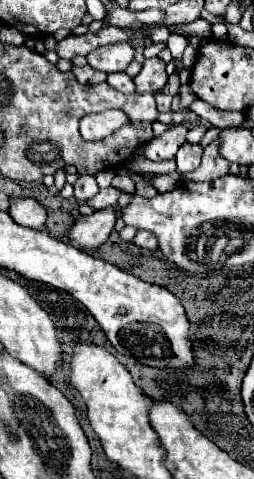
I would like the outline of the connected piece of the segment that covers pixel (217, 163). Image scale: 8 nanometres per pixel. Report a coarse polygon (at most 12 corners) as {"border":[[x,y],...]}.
{"border":[[218,139],[204,149],[200,167],[182,175],[186,181],[212,181],[228,175]]}

